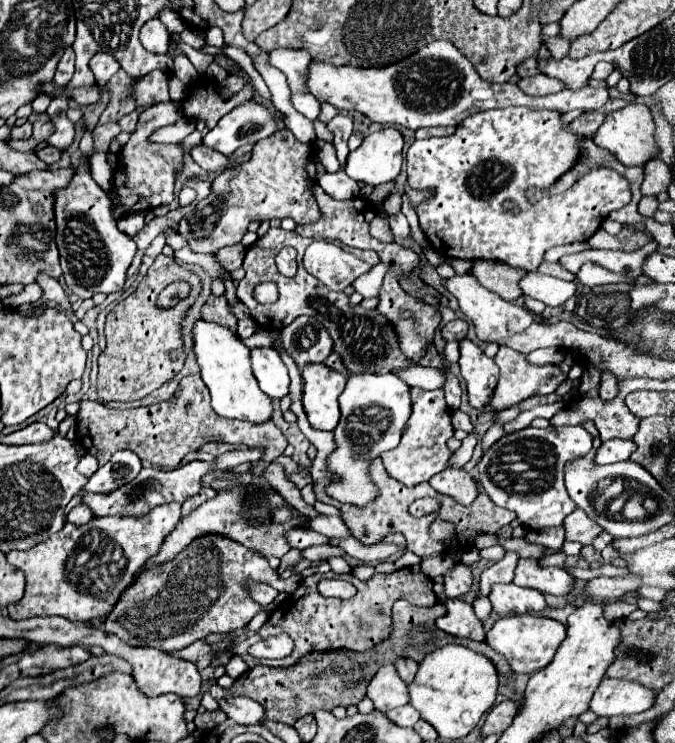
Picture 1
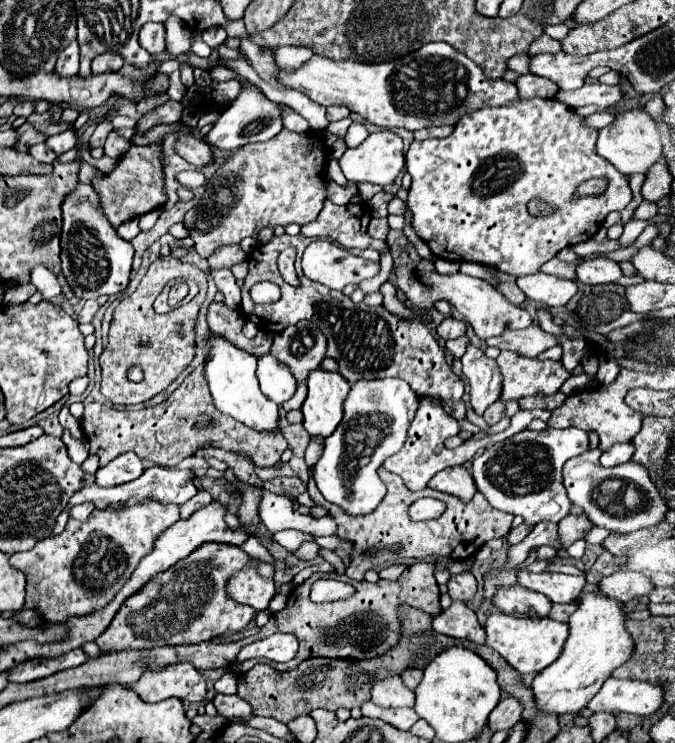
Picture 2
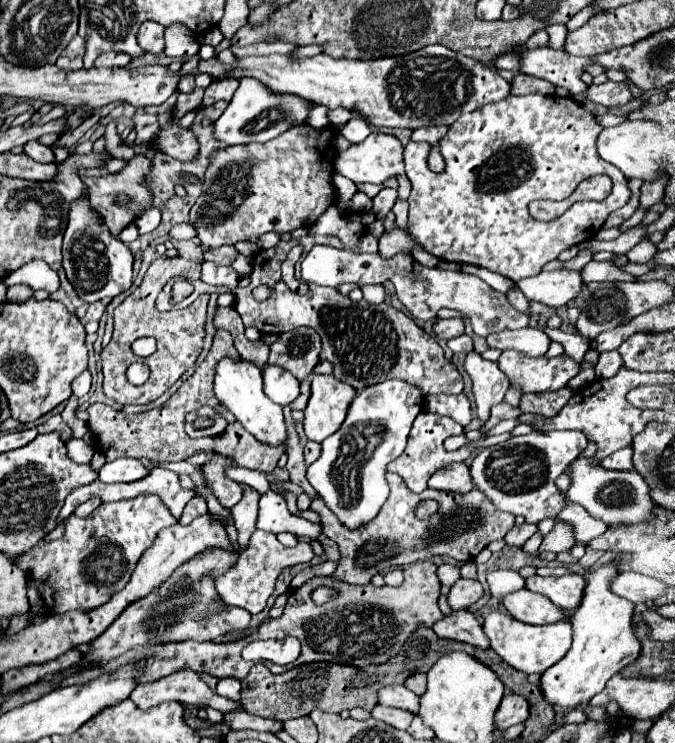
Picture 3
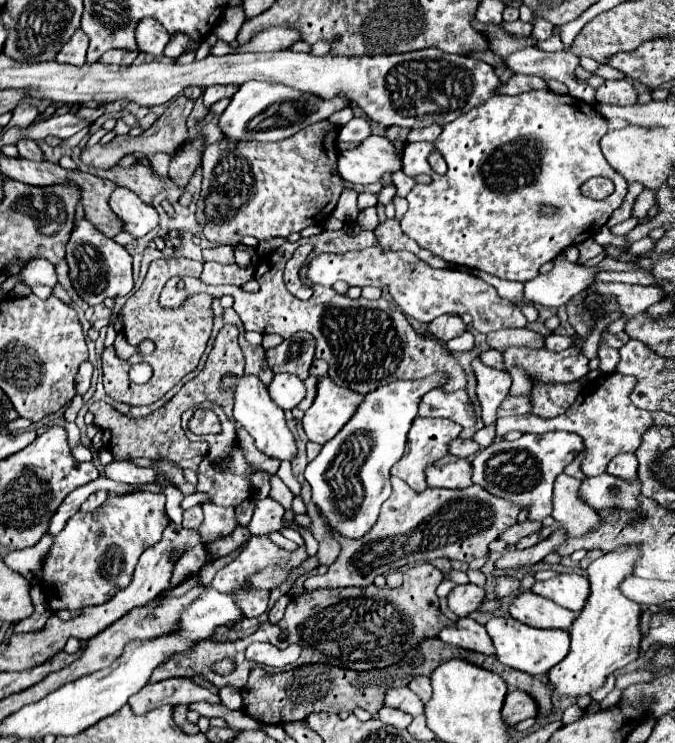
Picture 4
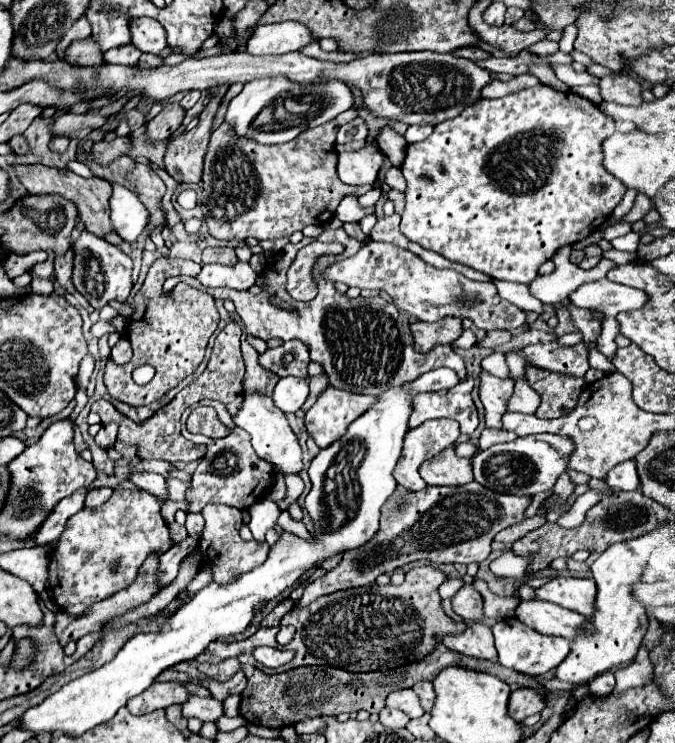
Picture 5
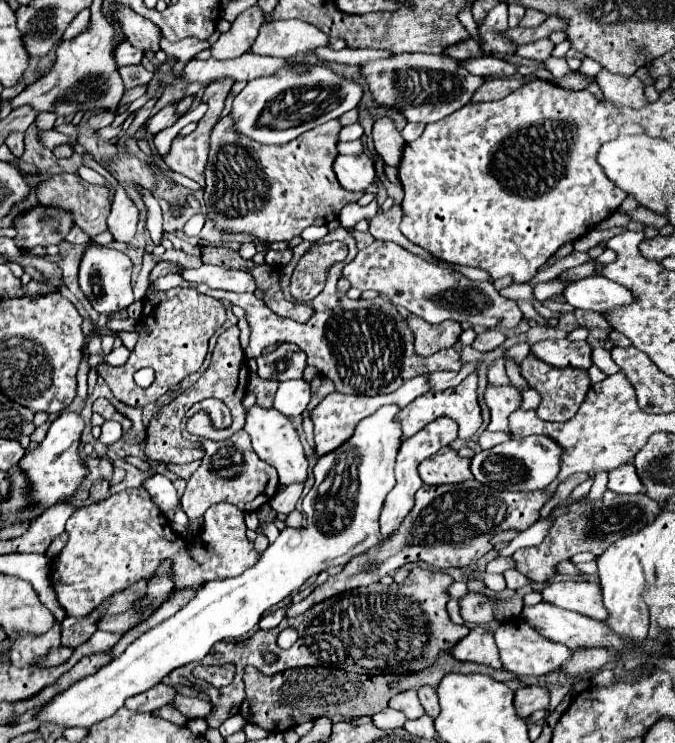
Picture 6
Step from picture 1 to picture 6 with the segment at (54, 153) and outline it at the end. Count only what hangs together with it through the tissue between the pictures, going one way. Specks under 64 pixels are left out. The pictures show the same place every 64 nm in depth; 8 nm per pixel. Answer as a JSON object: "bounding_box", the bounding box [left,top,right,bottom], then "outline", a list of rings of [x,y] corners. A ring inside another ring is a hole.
{"bounding_box":[6,132,24,156],"outline":[[[12,132],[12,136],[8,136],[6,144],[8,144],[8,148],[10,148],[10,152],[14,156],[22,156],[22,152],[24,152],[24,136],[20,132]]]}

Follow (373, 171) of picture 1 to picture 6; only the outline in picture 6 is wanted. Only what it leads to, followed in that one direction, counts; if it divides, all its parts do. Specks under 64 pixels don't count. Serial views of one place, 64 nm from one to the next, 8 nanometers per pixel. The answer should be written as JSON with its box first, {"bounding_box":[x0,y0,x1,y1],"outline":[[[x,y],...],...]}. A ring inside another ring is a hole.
{"bounding_box":[334,154,374,190],"outline":[[[366,154],[338,156],[334,172],[348,190],[366,190],[374,182],[374,158]]]}

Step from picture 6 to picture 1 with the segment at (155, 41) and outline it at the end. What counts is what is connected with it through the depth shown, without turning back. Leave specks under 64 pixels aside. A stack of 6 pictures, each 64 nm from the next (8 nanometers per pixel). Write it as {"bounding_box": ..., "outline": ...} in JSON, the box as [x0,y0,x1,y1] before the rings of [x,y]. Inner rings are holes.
{"bounding_box":[140,18,170,54],"outline":[[[152,18],[142,26],[140,42],[148,52],[166,54],[168,52],[168,42],[170,42],[170,32],[166,30],[166,26],[158,18]]]}

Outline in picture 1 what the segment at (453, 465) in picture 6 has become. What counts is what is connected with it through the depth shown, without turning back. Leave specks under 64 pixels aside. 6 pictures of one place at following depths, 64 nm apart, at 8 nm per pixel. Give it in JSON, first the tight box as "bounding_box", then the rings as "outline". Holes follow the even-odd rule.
{"bounding_box":[430,468,478,506],"outline":[[[446,468],[446,470],[442,470],[440,474],[432,476],[430,486],[436,492],[454,498],[462,506],[468,506],[478,496],[474,478],[468,472],[460,470],[460,468]]]}

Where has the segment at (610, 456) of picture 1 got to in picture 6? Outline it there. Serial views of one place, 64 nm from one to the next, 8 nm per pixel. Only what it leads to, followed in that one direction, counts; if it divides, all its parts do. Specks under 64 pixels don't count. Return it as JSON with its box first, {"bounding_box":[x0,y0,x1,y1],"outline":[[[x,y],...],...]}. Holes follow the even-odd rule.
{"bounding_box":[608,464,644,494],"outline":[[[624,464],[608,474],[608,490],[618,494],[638,494],[644,490],[634,464]]]}

